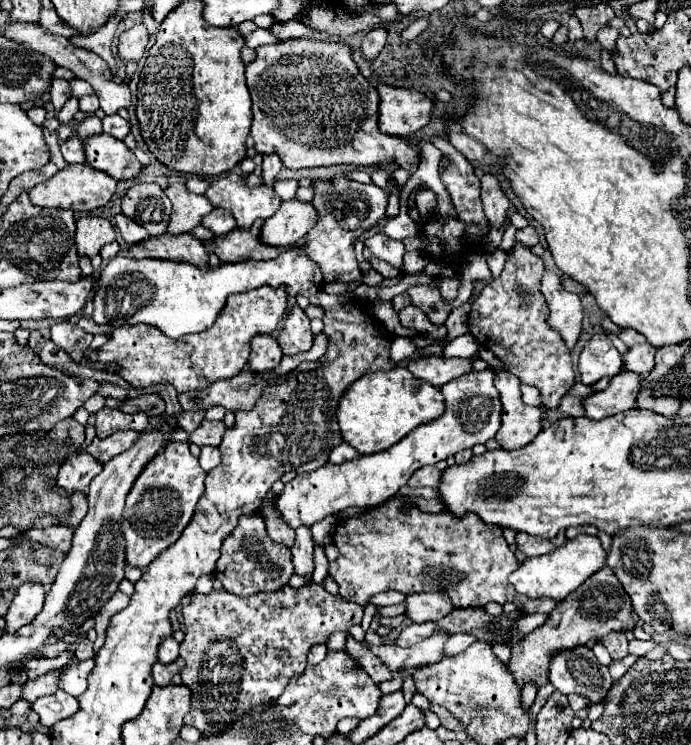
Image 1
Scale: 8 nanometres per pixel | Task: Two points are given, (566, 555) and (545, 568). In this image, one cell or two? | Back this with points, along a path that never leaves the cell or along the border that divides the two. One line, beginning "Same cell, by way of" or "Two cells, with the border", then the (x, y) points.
Same cell, by way of (555, 561)

